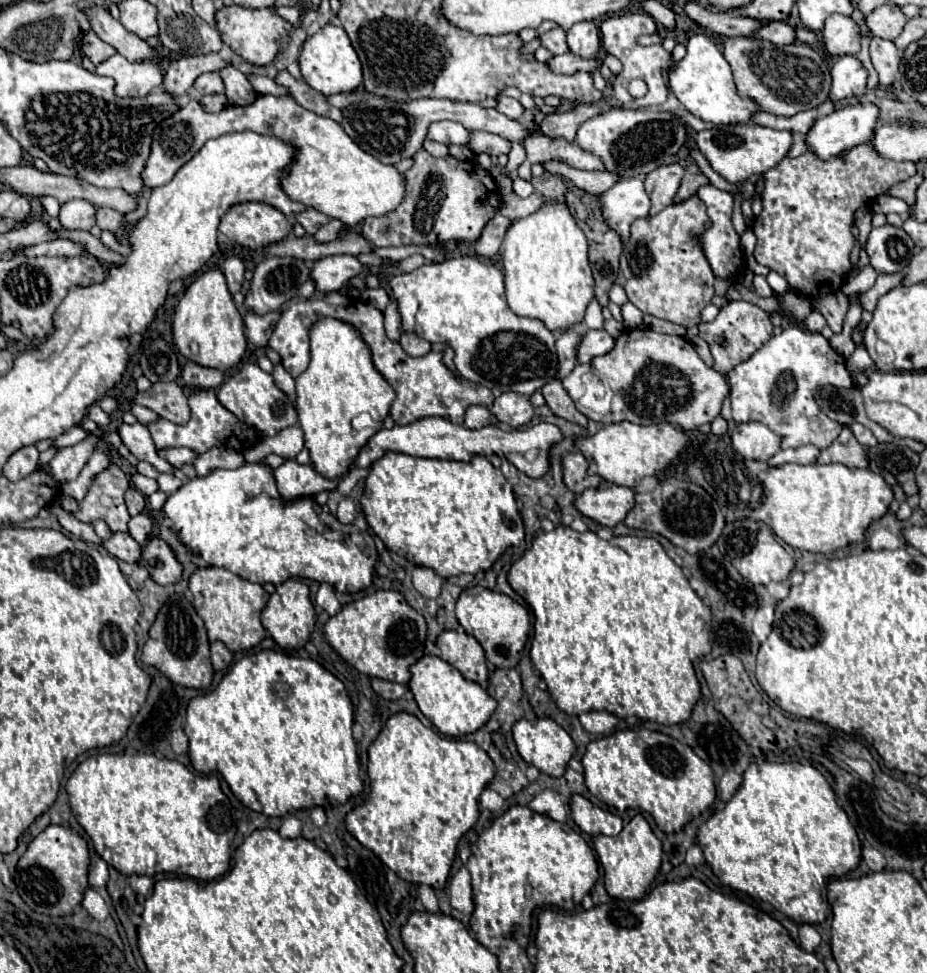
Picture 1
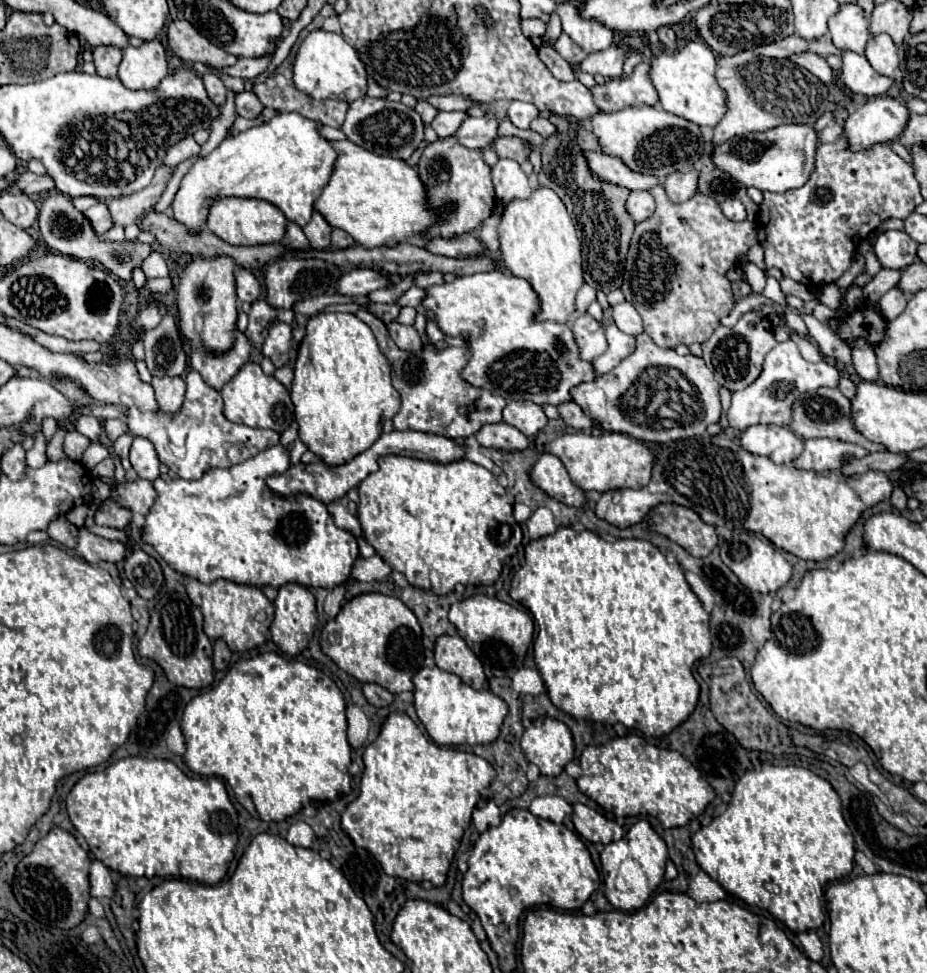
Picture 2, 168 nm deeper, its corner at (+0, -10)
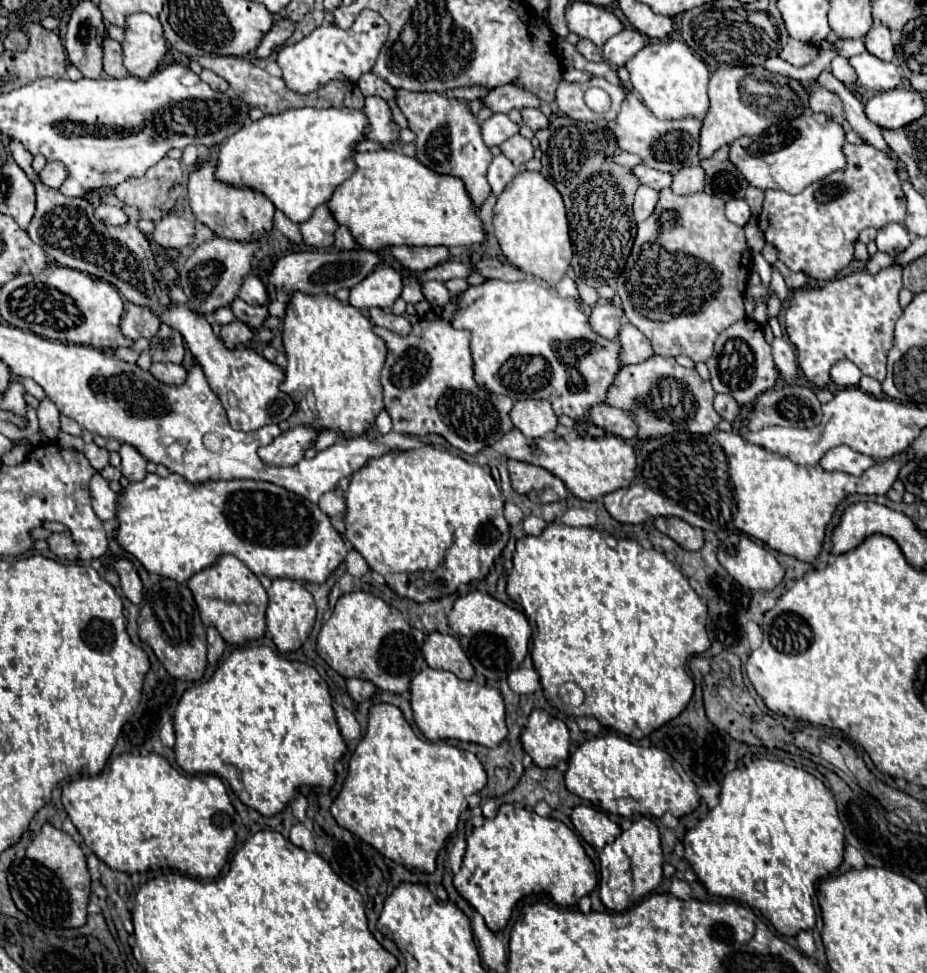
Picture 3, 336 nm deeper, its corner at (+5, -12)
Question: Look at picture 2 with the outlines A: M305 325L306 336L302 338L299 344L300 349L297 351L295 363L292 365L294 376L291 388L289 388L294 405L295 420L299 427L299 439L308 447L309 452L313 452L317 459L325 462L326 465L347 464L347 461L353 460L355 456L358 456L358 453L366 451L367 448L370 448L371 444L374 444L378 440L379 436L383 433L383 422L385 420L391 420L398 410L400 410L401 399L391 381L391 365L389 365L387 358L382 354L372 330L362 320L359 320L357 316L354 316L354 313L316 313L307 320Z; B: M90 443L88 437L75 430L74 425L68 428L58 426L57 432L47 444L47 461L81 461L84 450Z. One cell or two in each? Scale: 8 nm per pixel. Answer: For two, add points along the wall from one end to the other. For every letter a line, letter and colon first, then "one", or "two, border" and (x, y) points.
A: one
B: two, border (67, 428), (63, 438), (63, 449), (69, 458)

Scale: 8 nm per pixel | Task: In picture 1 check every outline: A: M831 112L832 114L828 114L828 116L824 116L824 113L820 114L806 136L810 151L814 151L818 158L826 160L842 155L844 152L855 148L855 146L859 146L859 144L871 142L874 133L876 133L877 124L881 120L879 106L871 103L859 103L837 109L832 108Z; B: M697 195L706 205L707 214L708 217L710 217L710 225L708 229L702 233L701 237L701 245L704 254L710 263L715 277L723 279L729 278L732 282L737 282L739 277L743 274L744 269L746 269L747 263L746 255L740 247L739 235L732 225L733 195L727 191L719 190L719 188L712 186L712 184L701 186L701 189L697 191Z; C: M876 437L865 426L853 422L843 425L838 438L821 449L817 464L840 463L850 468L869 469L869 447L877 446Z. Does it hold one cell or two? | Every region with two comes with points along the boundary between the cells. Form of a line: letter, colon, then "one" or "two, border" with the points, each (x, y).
A: one
B: one
C: two, border (847, 425), (852, 435), (860, 443), (868, 447)

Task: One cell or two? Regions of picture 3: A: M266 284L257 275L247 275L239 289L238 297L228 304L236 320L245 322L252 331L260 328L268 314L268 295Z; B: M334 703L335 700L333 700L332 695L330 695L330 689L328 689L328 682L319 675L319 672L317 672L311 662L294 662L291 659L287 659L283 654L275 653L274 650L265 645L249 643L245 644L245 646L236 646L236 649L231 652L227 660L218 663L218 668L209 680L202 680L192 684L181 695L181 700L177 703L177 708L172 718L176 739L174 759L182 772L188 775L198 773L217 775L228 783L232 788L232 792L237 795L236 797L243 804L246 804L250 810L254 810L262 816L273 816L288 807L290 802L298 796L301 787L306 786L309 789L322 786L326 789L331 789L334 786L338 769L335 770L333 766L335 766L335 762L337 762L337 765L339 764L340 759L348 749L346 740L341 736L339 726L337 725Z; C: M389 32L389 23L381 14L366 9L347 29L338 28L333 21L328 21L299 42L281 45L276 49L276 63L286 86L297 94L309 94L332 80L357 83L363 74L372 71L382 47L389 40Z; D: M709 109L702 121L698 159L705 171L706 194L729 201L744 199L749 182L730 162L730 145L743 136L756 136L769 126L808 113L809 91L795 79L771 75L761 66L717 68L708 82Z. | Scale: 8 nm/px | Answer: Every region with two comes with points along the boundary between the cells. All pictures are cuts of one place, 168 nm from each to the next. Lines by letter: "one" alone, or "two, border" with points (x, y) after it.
A: two, border (237, 297), (252, 305), (265, 306)
B: one
C: one
D: two, border (729, 145), (723, 144), (709, 157), (700, 161)

